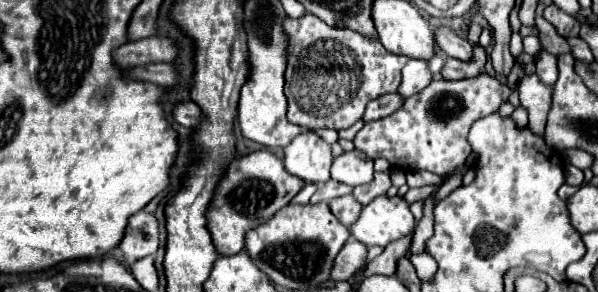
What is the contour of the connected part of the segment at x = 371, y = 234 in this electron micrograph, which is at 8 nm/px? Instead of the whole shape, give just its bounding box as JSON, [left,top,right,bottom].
[350,196,416,248]

